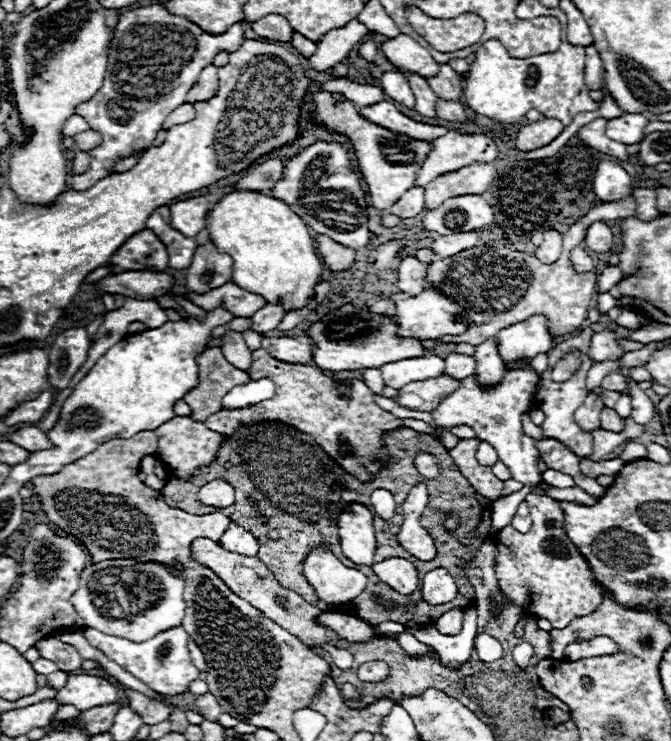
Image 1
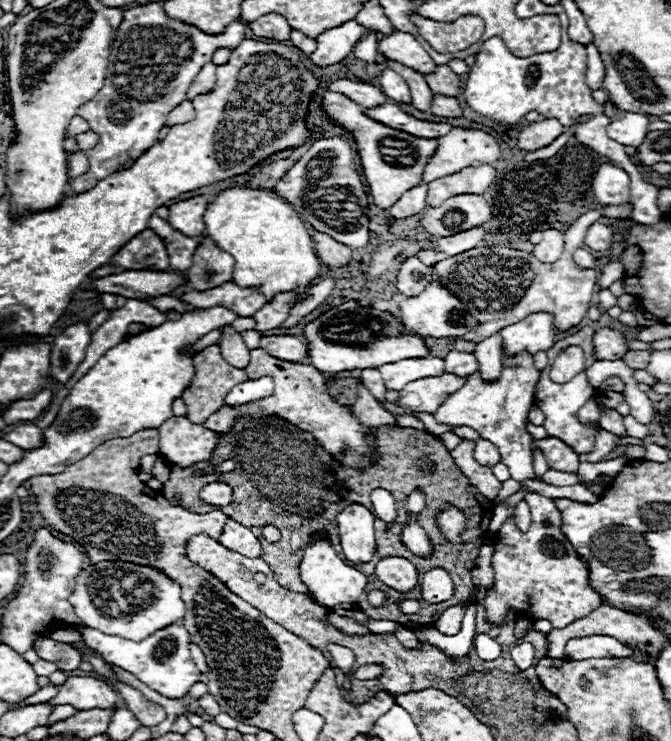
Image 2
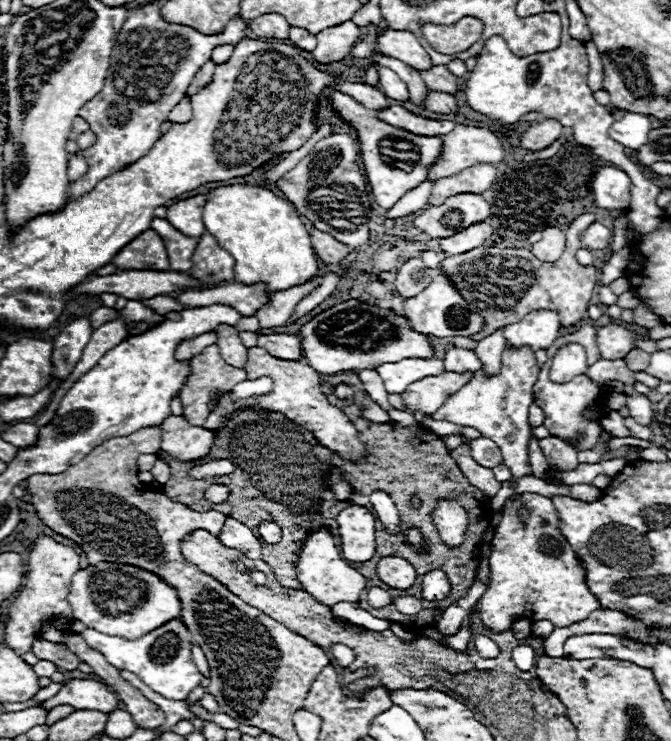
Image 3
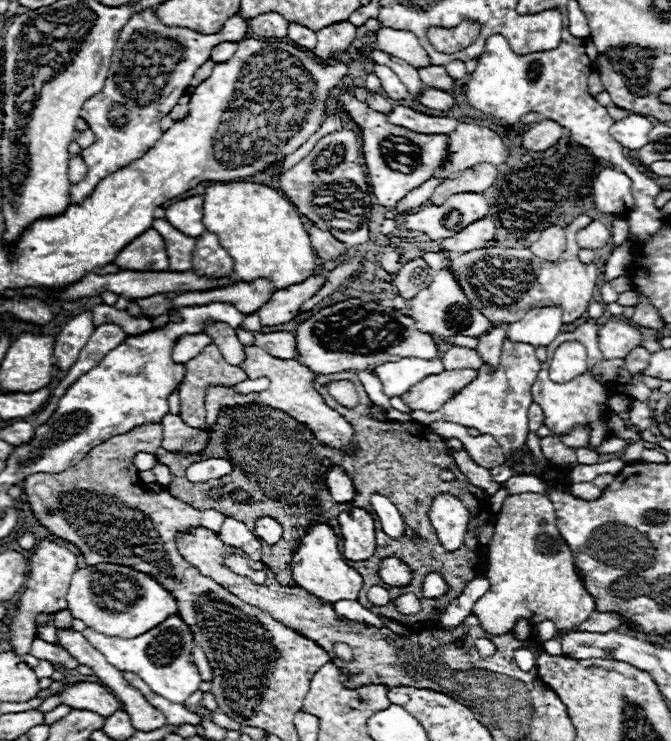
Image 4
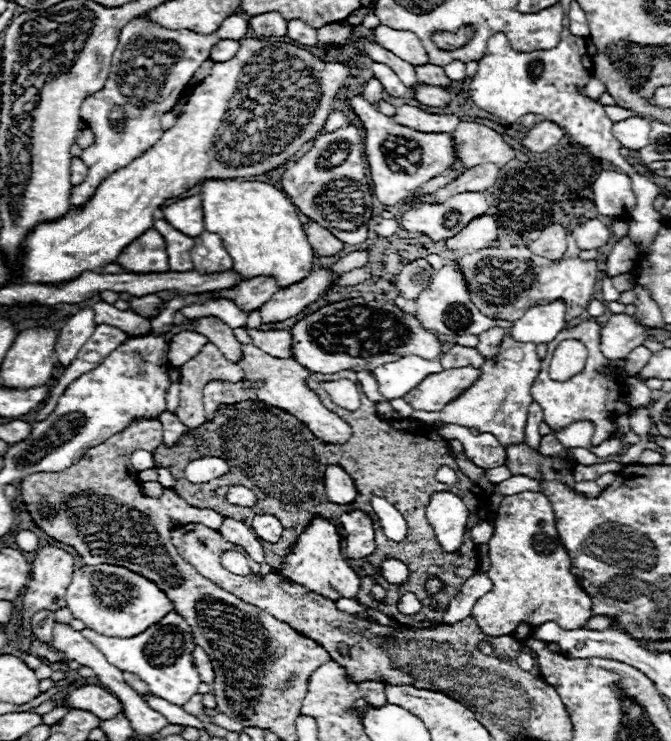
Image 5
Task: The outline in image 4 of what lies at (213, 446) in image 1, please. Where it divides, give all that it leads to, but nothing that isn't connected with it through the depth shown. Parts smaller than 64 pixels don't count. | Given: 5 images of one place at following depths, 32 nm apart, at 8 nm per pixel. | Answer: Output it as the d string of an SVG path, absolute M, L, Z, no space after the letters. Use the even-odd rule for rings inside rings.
M166 414L162 418L162 426L164 426L164 440L162 440L162 448L166 450L190 450L190 452L200 452L206 448L206 432L198 430L198 428L190 428L188 424L182 422L180 416L174 414Z

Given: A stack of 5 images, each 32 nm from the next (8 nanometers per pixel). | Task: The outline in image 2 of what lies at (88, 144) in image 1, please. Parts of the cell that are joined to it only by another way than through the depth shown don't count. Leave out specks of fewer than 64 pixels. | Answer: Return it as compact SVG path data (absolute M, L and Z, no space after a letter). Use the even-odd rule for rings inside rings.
M88 130L88 132L84 132L84 134L78 134L76 136L76 144L78 144L78 150L88 150L88 148L92 148L94 144L98 144L98 134L96 132L92 132L92 130Z

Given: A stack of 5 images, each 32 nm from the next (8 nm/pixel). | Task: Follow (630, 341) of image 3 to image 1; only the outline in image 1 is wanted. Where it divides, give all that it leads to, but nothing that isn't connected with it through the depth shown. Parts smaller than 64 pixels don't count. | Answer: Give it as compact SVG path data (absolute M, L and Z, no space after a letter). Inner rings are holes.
M602 330L602 332L596 332L592 336L592 348L588 352L588 356L594 360L594 362L604 362L604 360L618 360L624 350L618 346L618 336L616 332L610 332L610 330Z

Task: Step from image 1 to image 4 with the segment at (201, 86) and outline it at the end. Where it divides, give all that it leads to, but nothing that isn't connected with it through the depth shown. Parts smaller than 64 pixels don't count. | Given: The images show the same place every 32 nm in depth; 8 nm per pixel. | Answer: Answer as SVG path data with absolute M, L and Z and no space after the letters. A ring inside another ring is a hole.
M208 60L208 62L204 62L200 68L198 68L198 72L194 74L194 78L192 78L192 82L190 82L190 88L188 88L188 92L192 92L204 78L208 78L210 76L210 72L212 72L212 66L214 66L214 62L212 60Z

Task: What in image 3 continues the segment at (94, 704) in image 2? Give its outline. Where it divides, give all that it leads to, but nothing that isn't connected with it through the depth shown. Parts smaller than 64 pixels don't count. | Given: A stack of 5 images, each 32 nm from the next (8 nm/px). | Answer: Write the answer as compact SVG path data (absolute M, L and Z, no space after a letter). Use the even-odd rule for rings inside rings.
M70 680L62 686L62 690L42 702L44 710L52 710L54 706L68 704L76 710L98 710L110 714L118 708L118 698L110 688L96 680Z

